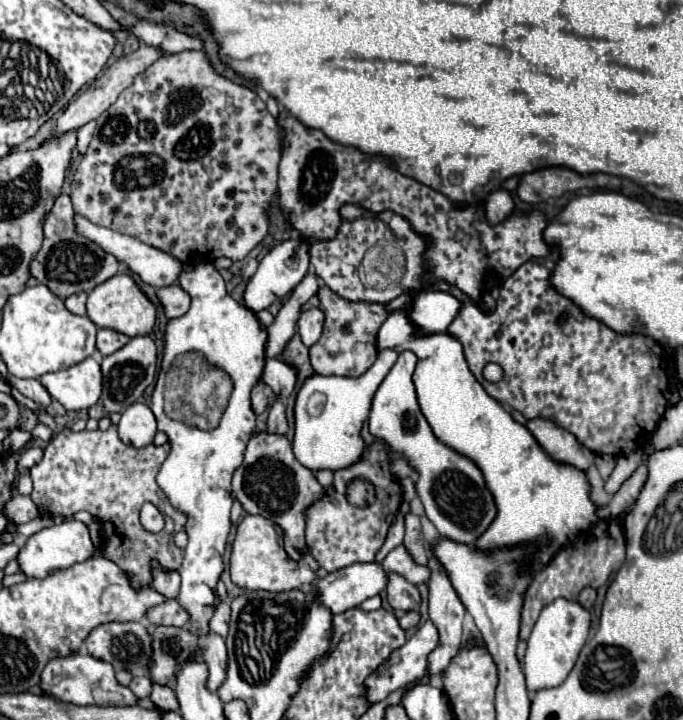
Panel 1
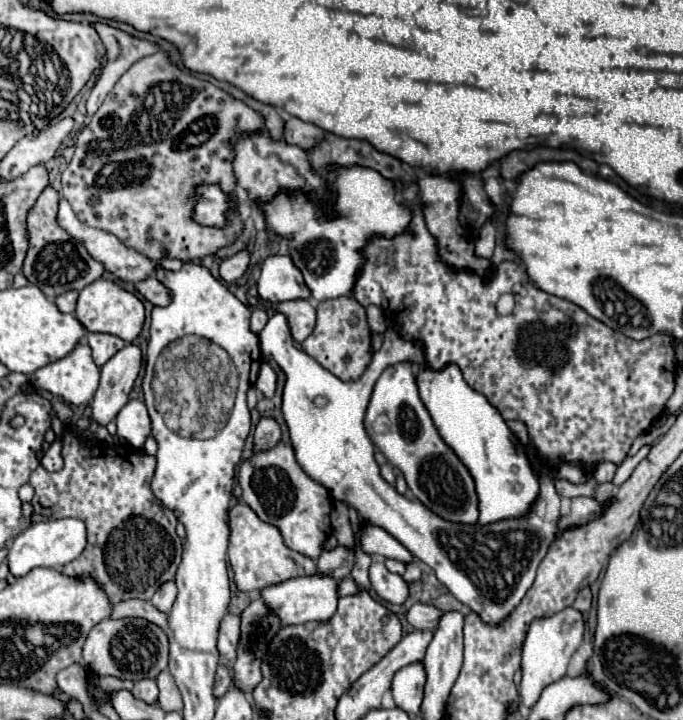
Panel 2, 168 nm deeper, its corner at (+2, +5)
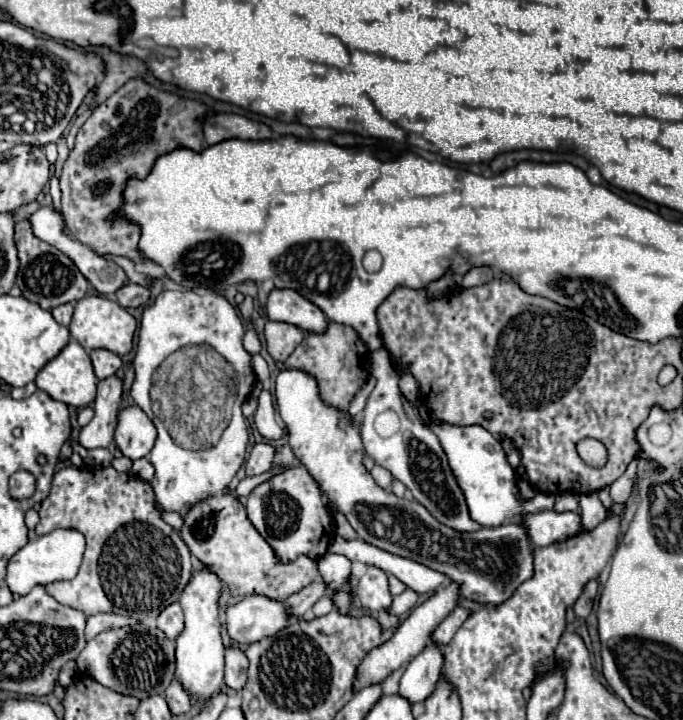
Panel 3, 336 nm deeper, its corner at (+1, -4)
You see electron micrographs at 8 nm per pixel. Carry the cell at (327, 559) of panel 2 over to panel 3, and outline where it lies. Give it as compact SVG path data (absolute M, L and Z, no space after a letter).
M312 582L310 586L302 588L298 594L292 594L290 598L286 598L284 604L286 604L286 608L288 608L288 612L290 612L292 616L300 618L300 616L304 616L306 612L310 612L312 606L314 606L322 596L326 596L326 594L328 594L326 582Z

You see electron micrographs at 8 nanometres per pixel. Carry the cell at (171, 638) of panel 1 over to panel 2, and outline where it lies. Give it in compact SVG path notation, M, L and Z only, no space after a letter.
M219 665L217 675L215 675L215 697L219 699L221 695L225 695L229 685L231 685L231 673L229 673L229 669L225 665Z

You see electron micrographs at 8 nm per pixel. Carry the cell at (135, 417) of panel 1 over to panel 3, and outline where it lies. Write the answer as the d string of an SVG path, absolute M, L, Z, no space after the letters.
M128 406L118 414L118 426L114 432L114 442L118 444L120 452L130 458L138 460L148 456L156 440L156 428L152 420L138 408Z

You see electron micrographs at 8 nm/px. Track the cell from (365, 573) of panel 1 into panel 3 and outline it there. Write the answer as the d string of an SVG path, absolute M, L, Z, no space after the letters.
M246 596L226 612L226 630L234 644L252 644L274 636L296 620L284 602L266 596Z

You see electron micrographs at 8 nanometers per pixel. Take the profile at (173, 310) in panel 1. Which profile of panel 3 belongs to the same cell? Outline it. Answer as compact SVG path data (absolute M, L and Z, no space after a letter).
M132 282L122 286L116 294L118 294L120 306L124 306L124 308L138 308L138 306L148 304L148 300L150 300L150 290L146 286L132 284Z

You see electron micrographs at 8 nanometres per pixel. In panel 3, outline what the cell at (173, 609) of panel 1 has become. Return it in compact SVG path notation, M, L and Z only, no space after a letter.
M94 614L88 618L88 624L86 624L86 638L94 638L98 636L100 632L104 630L110 630L110 628L122 628L126 624L134 626L138 620L136 618L126 618L126 616L120 616L120 614Z

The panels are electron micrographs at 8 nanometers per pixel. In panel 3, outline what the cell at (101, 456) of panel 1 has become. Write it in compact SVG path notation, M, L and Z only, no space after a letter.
M66 466L52 478L50 494L42 500L36 534L56 528L76 528L86 536L82 566L72 580L60 580L46 590L66 606L90 614L114 612L154 626L158 614L178 600L192 578L192 554L180 534L168 526L154 504L148 482L118 476L114 470Z

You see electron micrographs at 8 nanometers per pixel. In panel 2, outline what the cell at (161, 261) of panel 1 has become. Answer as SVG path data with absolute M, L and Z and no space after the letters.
M59 197L57 223L59 223L73 239L81 241L81 243L85 245L87 253L89 253L95 261L99 261L99 263L105 267L105 271L109 271L111 275L115 275L115 277L121 279L121 281L133 281L133 283L137 283L137 281L149 277L149 275L157 269L157 265L155 265L153 261L149 261L147 257L141 257L141 253L137 253L135 249L129 249L129 247L121 245L121 241L117 241L117 237L113 237L111 233L105 233L105 231L101 231L101 229L93 229L93 227L89 227L89 225L85 225L85 223L77 221L77 217L75 217L71 205L65 201L65 197Z

